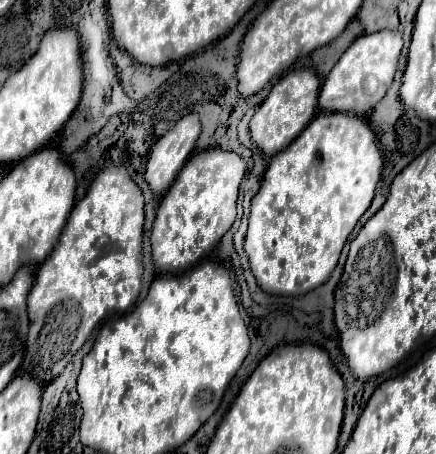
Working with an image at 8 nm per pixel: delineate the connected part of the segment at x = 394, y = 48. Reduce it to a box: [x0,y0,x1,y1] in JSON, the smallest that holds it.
[319,31,403,115]

